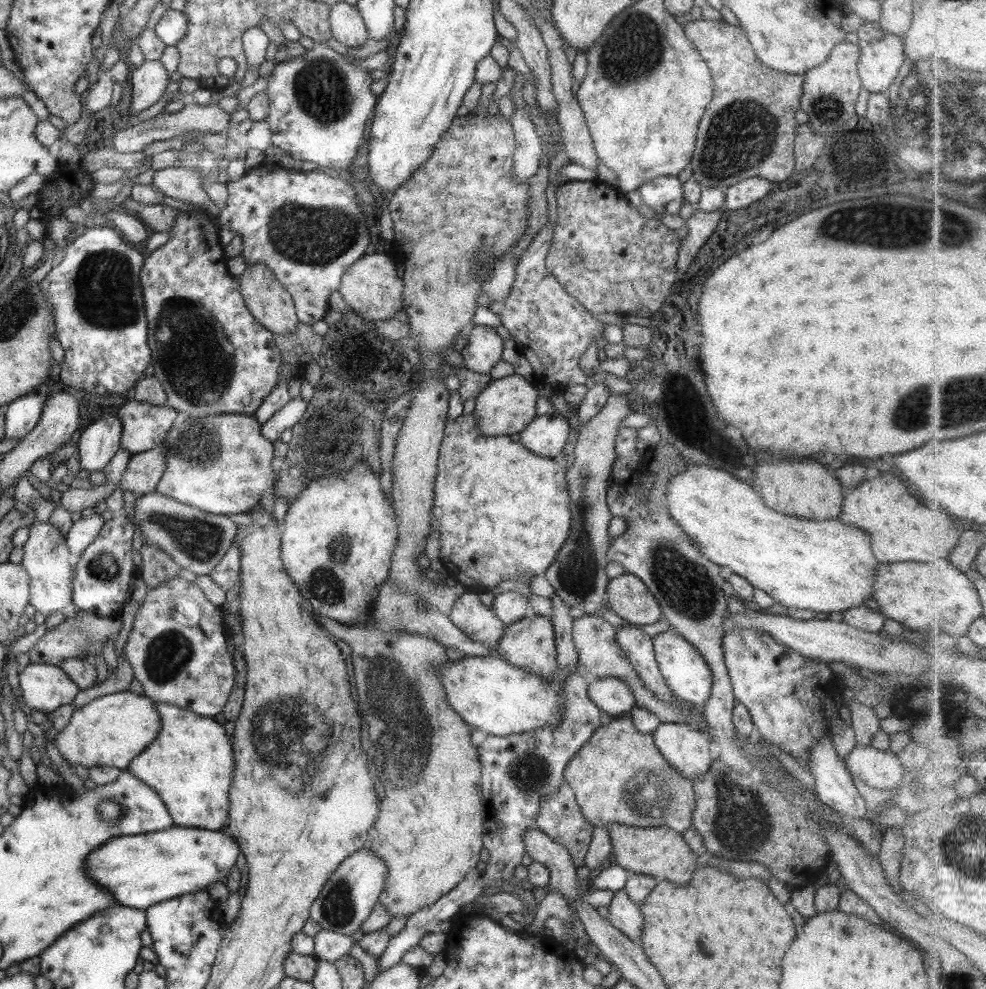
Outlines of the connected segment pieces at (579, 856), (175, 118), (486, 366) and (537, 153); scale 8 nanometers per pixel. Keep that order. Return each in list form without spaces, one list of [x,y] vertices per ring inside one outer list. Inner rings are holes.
[[[566,782],[556,793],[550,794],[538,806],[538,814],[534,821],[536,821],[537,828],[545,832],[553,842],[562,844],[569,851],[574,866],[579,867],[585,864],[585,857],[593,838],[595,826],[584,818],[580,806],[576,802],[575,794]]]
[[[188,100],[184,108],[182,108],[179,112],[158,113],[149,120],[141,121],[134,126],[118,131],[113,138],[113,143],[117,151],[124,153],[142,153],[145,147],[152,142],[158,142],[158,140],[170,140],[170,138],[174,138],[174,136],[184,135],[191,130],[198,130],[202,132],[208,131],[208,134],[224,134],[223,132],[227,132],[230,124],[232,124],[231,114],[224,112],[222,108],[218,108],[216,103],[202,106],[196,105],[194,102]]]
[[[473,325],[468,330],[468,344],[460,350],[465,369],[489,374],[502,358],[504,339],[491,326]]]
[[[515,109],[509,119],[516,139],[514,154],[514,179],[528,181],[538,172],[543,154],[543,143],[535,129],[535,124],[524,109]]]

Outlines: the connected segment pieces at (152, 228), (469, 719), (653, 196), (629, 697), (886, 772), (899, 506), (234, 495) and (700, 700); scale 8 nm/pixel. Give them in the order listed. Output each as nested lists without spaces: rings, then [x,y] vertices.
[[[131,196],[122,204],[122,209],[136,215],[145,224],[149,234],[157,235],[158,232],[169,232],[173,228],[174,220],[178,216],[178,209],[167,205],[145,205]]]
[[[552,594],[550,599],[552,599],[550,621],[552,621],[558,652],[558,669],[556,669],[554,679],[550,683],[546,683],[548,680],[536,674],[529,673],[517,666],[512,666],[502,658],[497,659],[492,656],[465,656],[461,660],[449,661],[446,664],[442,664],[442,666],[438,666],[436,674],[438,674],[442,685],[444,685],[446,701],[455,711],[455,714],[458,714],[464,720],[466,725],[482,729],[491,736],[508,737],[514,734],[523,734],[527,730],[536,730],[539,727],[556,727],[561,722],[563,718],[562,688],[566,686],[568,674],[574,672],[574,668],[577,668],[579,662],[578,651],[572,638],[573,618],[568,612],[570,607],[558,594]]]
[[[674,175],[651,178],[639,189],[643,203],[647,204],[655,213],[676,214],[684,202],[682,182]]]
[[[613,676],[596,679],[588,686],[590,700],[602,711],[607,718],[631,712],[638,706],[634,693],[623,680]]]
[[[858,744],[844,760],[850,774],[876,790],[892,789],[902,781],[901,763],[890,750],[880,751],[870,745],[862,747]]]
[[[892,474],[866,480],[856,490],[846,494],[838,519],[848,526],[870,532],[872,550],[879,563],[944,560],[950,558],[961,541],[960,530],[948,512],[928,510],[922,506]]]
[[[206,414],[202,418],[188,417],[166,434],[166,470],[157,484],[157,492],[178,502],[214,515],[237,516],[250,513],[262,502],[262,496],[272,494],[277,477],[272,468],[274,445],[261,433],[262,425],[254,415]]]
[[[668,629],[664,632],[657,632],[653,638],[653,649],[660,672],[670,687],[672,694],[690,706],[701,708],[704,702],[710,698],[712,688],[712,673],[704,657],[686,639],[677,634],[674,630]]]

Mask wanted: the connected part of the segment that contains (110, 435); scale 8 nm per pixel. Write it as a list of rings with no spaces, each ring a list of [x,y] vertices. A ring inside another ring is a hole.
[[[116,411],[88,425],[78,440],[80,468],[91,473],[103,471],[120,450],[122,432],[122,421]]]

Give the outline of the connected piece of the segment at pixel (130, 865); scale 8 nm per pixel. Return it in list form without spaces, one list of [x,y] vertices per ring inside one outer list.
[[[185,826],[110,839],[91,852],[84,861],[84,869],[96,880],[96,885],[114,894],[118,905],[143,910],[165,900],[206,890],[210,882],[225,882],[241,852],[229,833]]]

